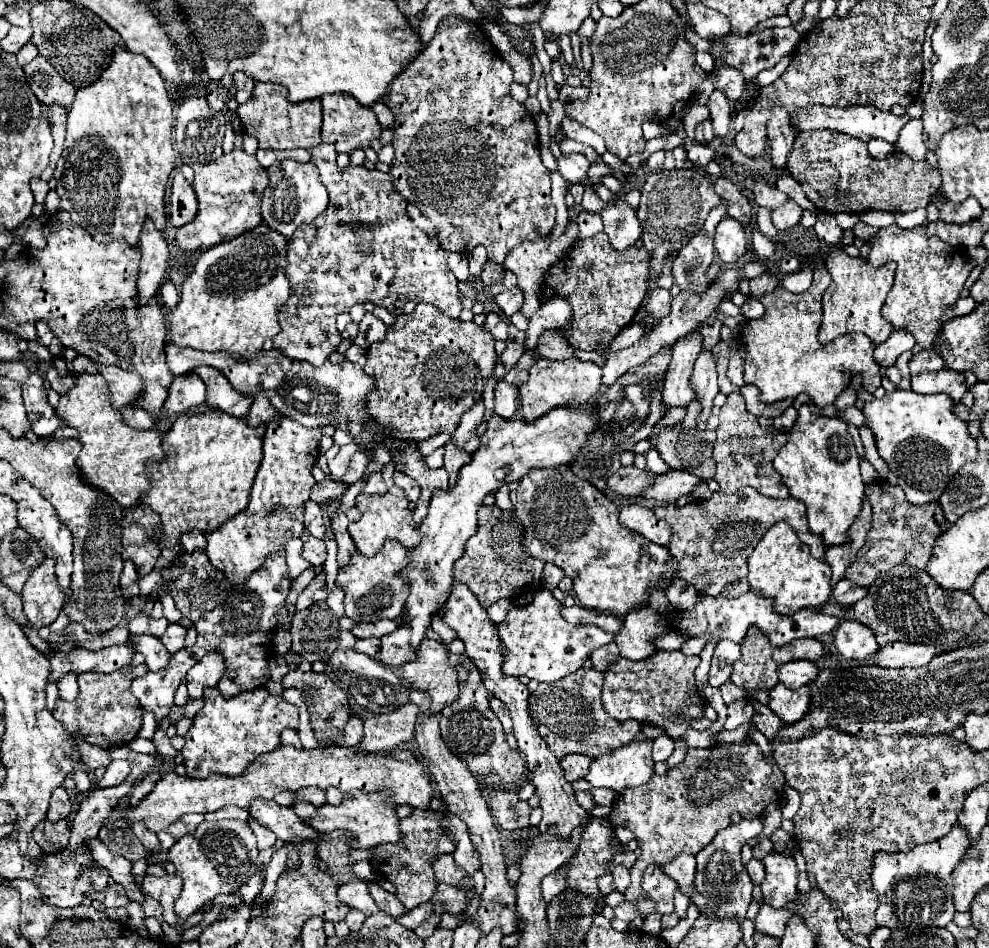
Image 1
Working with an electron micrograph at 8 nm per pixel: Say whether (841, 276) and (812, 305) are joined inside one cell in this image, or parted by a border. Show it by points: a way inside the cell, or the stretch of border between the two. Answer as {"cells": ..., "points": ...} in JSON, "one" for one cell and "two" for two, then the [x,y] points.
{"cells":"two","points":[[824,263],[832,274],[832,284],[826,289],[822,297],[823,317],[819,328],[818,341],[826,344],[835,341],[842,335],[861,334]]}

